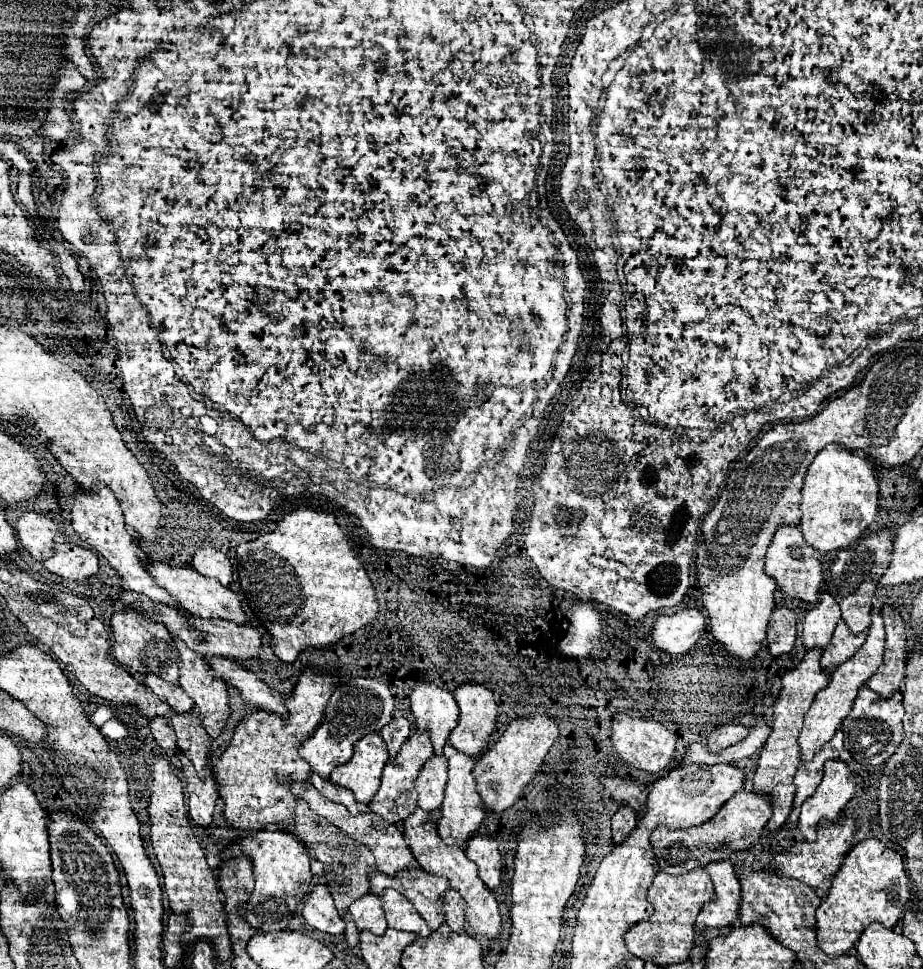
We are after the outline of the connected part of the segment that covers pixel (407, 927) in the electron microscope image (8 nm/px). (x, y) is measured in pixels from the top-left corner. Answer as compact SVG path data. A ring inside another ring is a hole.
M388 888L382 896L382 906L384 906L386 920L388 920L390 928L414 932L418 936L430 936L432 930L426 926L426 922L422 922L422 918L414 910L412 902L398 890Z

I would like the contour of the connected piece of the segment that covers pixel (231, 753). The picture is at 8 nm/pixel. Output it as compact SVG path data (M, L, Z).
M308 668L306 674L298 678L292 696L286 700L288 718L256 710L244 716L234 728L228 748L218 762L214 762L212 770L220 798L224 800L224 816L240 836L256 834L264 826L292 830L296 798L290 794L288 784L310 778L310 764L298 756L298 748L322 722L334 686L338 686L336 672L322 674L318 668Z

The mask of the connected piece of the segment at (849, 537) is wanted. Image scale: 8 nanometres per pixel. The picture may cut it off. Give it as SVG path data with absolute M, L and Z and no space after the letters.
M828 444L808 468L802 488L800 528L810 546L832 552L852 546L872 524L878 510L878 480L874 464L840 444Z

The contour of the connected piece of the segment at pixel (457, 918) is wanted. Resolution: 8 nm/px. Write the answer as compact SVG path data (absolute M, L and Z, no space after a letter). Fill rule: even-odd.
M448 890L442 896L442 916L444 916L444 922L454 932L458 932L458 930L464 928L464 922L466 922L464 908L466 908L466 902L462 900L462 896L456 890Z

